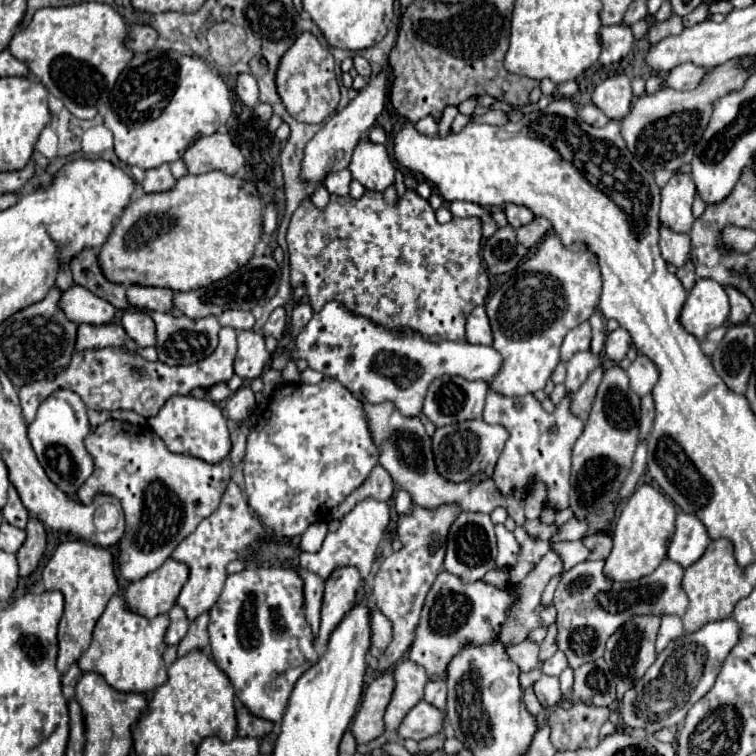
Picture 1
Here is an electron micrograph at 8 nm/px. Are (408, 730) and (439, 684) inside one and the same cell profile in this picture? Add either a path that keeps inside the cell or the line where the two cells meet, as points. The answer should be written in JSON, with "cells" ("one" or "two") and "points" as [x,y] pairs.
{"cells":"two","points":[[423,700],[427,701],[428,703],[431,703],[433,706],[439,707],[441,710],[445,710]]}

